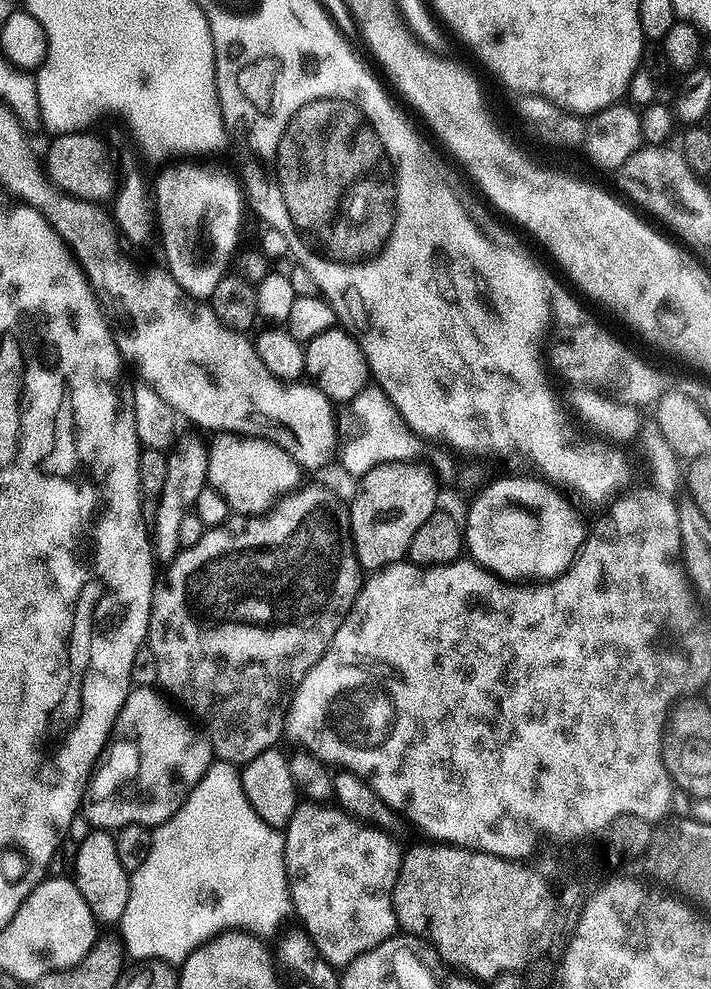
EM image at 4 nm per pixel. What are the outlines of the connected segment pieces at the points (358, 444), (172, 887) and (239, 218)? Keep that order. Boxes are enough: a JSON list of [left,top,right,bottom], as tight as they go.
[[338,386,421,478],[118,760,293,966],[154,164,246,301]]

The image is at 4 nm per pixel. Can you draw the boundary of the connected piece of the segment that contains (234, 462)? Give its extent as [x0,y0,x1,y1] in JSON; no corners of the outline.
[207,432,301,516]

